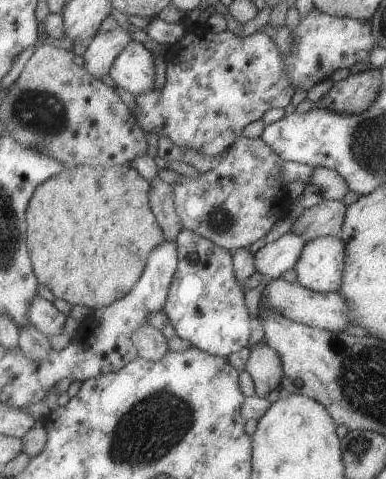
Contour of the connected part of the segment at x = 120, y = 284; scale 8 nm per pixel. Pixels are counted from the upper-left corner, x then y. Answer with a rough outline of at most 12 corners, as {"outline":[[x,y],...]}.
{"outline":[[130,164],[75,165],[30,199],[29,256],[99,311],[165,241]]}

